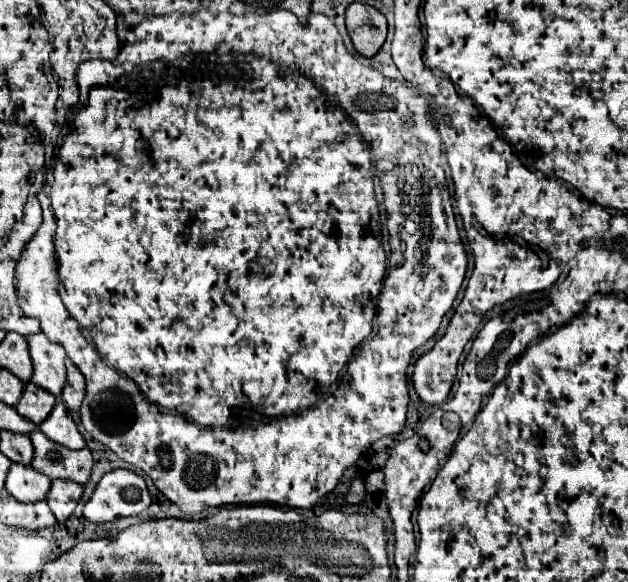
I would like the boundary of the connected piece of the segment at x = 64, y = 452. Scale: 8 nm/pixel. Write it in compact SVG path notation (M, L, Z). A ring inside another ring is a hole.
M39 429L31 431L29 437L35 447L35 455L31 461L33 469L45 473L49 479L71 479L79 481L81 485L89 481L93 457L87 447L81 451L65 449L63 445L47 439Z

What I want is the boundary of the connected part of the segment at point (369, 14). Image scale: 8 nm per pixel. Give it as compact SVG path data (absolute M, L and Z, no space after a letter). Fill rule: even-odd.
M351 3L345 13L351 41L363 57L373 57L387 37L387 19L371 5Z

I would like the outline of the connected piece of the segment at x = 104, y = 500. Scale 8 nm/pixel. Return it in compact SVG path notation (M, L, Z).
M127 469L103 475L91 499L83 507L83 517L91 523L107 523L119 517L143 513L151 505L145 479Z

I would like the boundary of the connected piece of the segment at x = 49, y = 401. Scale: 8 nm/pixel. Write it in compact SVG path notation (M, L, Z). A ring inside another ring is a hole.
M27 383L25 391L23 391L23 397L21 397L21 401L17 403L15 409L21 417L39 425L49 417L55 403L57 403L57 399L51 393L47 393L45 389L41 389L33 383Z

